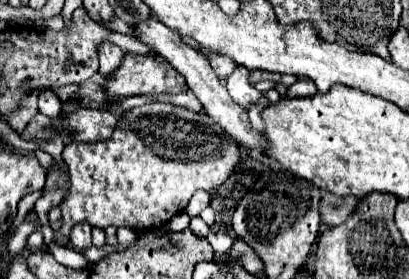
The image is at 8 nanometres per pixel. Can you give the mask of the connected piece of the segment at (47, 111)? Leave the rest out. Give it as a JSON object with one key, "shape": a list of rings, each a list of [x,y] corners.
{"shape":[[[43,91],[39,95],[39,113],[55,119],[59,117],[59,111],[61,111],[61,101],[57,99],[57,95],[51,91]]]}

